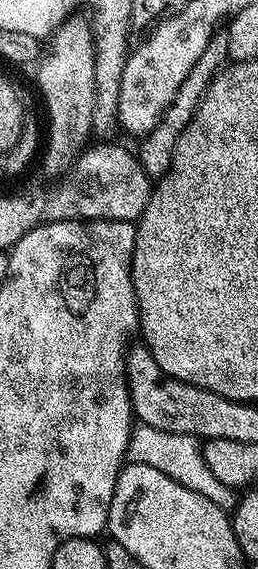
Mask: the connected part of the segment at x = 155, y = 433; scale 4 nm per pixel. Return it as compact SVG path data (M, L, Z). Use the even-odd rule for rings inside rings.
M137 423L134 424L133 433L129 436L127 457L130 462L138 461L147 467L155 467L155 471L163 471L163 475L175 479L181 486L203 495L223 510L231 511L237 502L236 492L226 487L214 475L214 472L207 466L206 460L203 459L201 447L200 438L195 436L156 430L155 427Z

